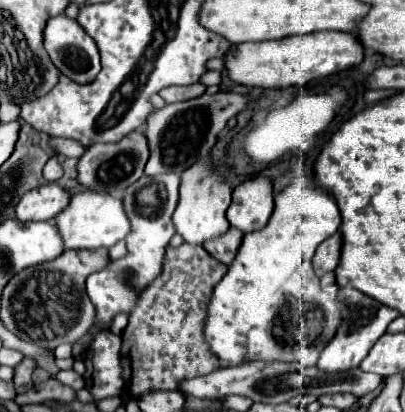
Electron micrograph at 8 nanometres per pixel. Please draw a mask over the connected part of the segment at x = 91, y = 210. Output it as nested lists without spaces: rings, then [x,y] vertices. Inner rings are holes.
[[[91,190],[73,194],[67,210],[55,216],[55,224],[63,234],[65,248],[87,248],[87,250],[111,248],[117,242],[125,240],[127,234],[131,232],[131,222],[125,214],[123,202],[107,192],[91,192]]]

